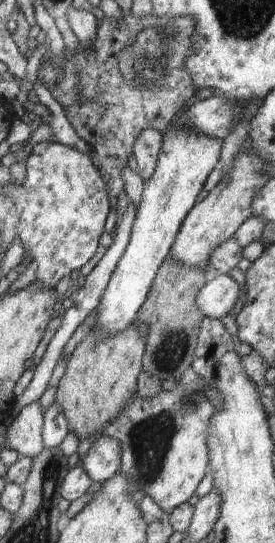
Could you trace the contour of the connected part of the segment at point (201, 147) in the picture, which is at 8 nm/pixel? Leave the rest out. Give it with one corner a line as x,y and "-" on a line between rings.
172,125
162,137
157,165
153,175
145,181
141,203
137,206
130,240
115,266
108,286
101,298
99,313
93,328
102,334
116,334
136,322
137,312
149,293
159,266
170,255
180,225
204,188
206,179
219,166
221,140
200,134
195,130

